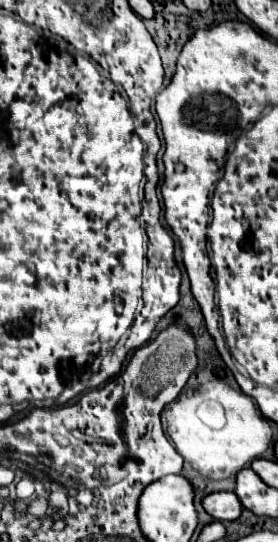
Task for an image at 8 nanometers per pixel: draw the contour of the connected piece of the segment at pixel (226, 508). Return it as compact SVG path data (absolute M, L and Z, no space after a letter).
M211 493L203 499L203 507L205 511L217 519L217 521L235 521L241 517L241 501L237 499L235 493Z

